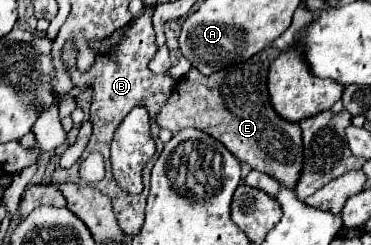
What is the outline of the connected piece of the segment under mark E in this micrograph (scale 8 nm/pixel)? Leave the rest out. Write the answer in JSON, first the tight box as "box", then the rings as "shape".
{"box":[157,51,303,189],"shape":[[[263,51],[239,65],[221,69],[211,77],[201,75],[193,67],[183,79],[177,81],[167,105],[163,105],[157,115],[157,123],[161,129],[169,129],[173,133],[197,127],[221,141],[241,163],[247,163],[251,169],[265,171],[293,189],[303,167],[301,129],[299,123],[283,121],[283,117],[271,109],[267,93],[269,63],[269,55]]]}

